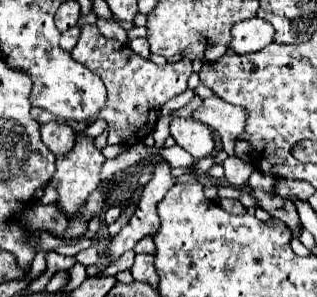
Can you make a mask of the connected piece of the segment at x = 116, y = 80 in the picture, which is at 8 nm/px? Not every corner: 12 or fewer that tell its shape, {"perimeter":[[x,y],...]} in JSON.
{"perimeter":[[82,27],[72,57],[108,89],[108,145],[154,131],[192,61],[156,65]]}

